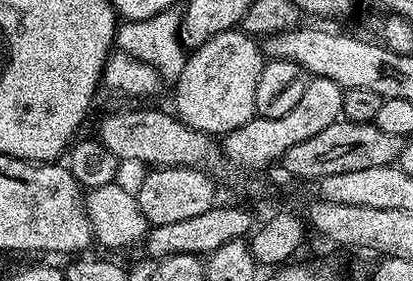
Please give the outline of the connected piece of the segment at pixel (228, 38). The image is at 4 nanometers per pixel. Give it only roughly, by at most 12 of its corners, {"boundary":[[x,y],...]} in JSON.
{"boundary":[[250,33],[192,49],[177,119],[214,138],[246,124],[266,59]]}

